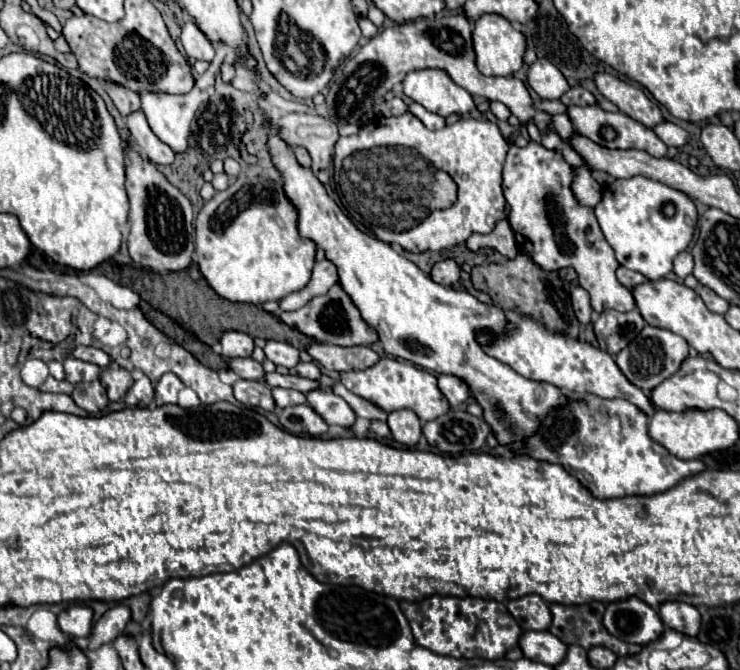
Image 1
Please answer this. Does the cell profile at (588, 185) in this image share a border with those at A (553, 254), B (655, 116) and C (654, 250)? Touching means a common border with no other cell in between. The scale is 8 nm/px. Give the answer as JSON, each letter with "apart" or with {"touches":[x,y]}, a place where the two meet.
{"A":{"touches":[573,192]},"B":"apart","C":{"touches":[600,199]}}

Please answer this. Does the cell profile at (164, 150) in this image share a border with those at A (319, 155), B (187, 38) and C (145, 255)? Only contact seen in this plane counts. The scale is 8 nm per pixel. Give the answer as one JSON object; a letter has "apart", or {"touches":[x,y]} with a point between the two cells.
{"A":"apart","B":"apart","C":{"touches":[142,155]}}

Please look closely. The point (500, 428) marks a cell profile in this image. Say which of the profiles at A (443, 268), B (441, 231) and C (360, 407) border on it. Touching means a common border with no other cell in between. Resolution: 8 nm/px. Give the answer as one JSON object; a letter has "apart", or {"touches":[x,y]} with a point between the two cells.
{"A":{"touches":[438,283]},"B":{"touches":[363,230]},"C":"apart"}

